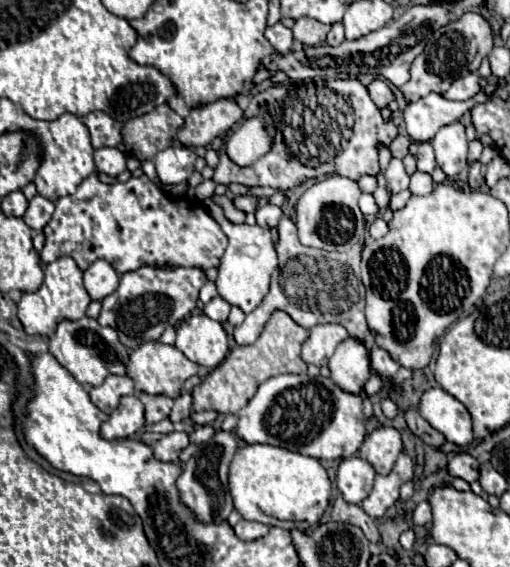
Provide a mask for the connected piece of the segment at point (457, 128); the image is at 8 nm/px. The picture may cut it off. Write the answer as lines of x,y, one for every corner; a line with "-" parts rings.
462,122
442,126
436,134
436,160
448,178
468,168
468,140

